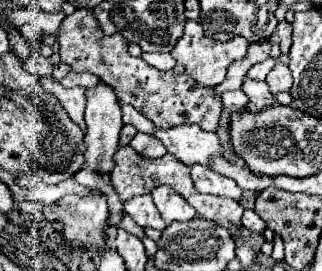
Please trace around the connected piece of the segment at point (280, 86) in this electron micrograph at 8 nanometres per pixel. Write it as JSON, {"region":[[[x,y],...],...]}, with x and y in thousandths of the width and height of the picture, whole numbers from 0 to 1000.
{"region":[[[854,236],[848,258],[829,273],[829,317],[835,317],[835,332],[848,347],[866,347],[866,339],[898,332],[904,310],[910,310],[904,258],[885,236]]]}

